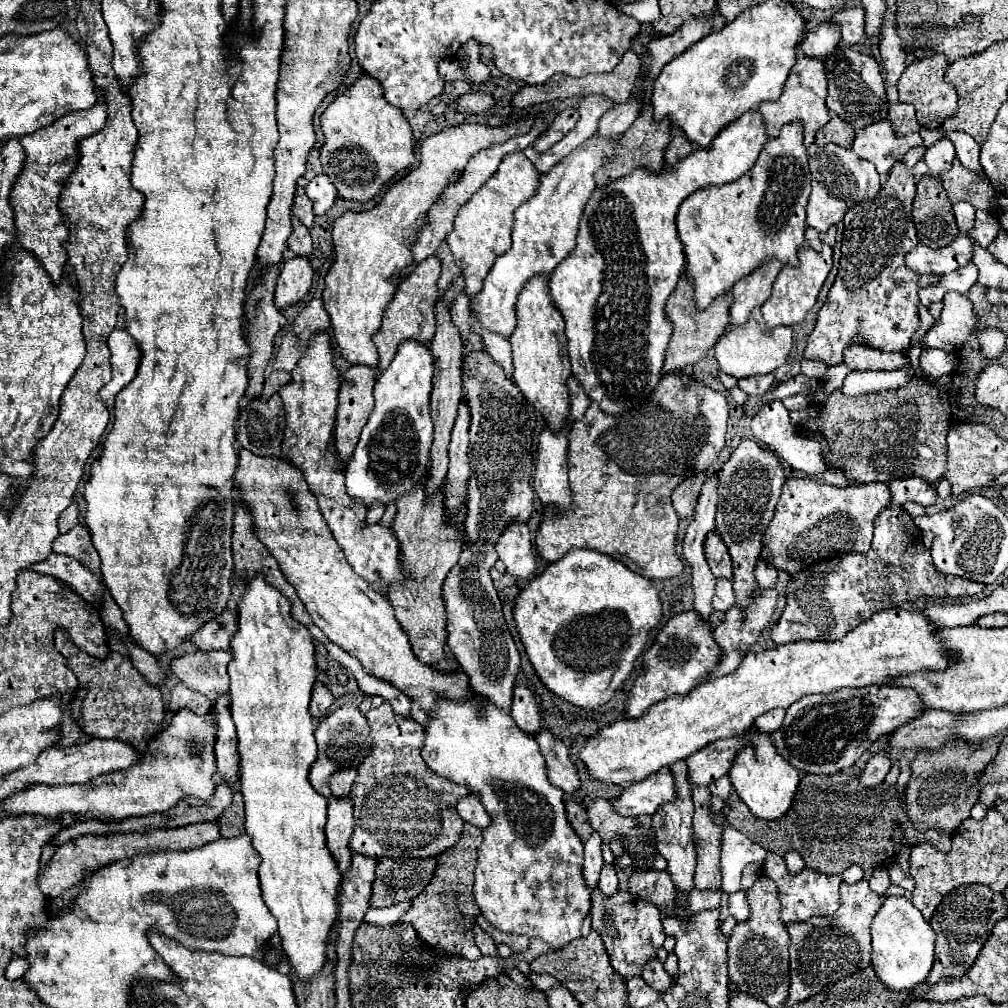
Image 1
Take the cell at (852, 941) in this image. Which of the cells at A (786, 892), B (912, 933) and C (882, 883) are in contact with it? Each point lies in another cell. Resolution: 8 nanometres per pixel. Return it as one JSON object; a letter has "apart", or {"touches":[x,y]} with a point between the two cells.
{"A":{"touches":[821,916]},"B":{"touches":[870,931]},"C":{"touches":[873,891]}}

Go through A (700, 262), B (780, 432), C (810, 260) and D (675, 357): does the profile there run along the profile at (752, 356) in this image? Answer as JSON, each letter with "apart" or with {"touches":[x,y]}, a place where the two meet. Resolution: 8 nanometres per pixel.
{"A":{"touches":[747,320]},"B":"apart","C":{"touches":[772,327]},"D":{"touches":[719,337]}}

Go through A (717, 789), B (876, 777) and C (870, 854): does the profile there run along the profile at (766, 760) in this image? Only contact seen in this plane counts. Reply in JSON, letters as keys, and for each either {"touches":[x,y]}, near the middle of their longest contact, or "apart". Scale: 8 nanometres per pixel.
{"A":{"touches":[731,782]},"B":"apart","C":{"touches":[762,817]}}

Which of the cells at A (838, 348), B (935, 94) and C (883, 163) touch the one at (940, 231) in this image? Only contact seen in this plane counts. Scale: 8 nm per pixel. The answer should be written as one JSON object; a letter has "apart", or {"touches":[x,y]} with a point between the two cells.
{"A":{"touches":[915,228]},"B":"apart","C":"apart"}

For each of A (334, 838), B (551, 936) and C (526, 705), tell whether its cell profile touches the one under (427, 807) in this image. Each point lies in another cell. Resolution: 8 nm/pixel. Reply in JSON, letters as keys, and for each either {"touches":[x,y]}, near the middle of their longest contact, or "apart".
{"A":{"touches":[353,822]},"B":{"touches":[434,771]},"C":"apart"}

